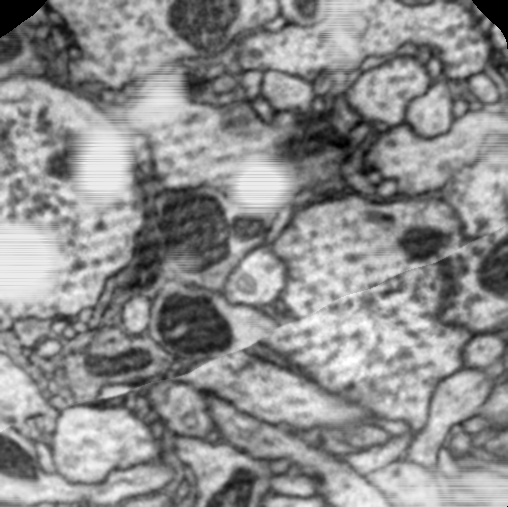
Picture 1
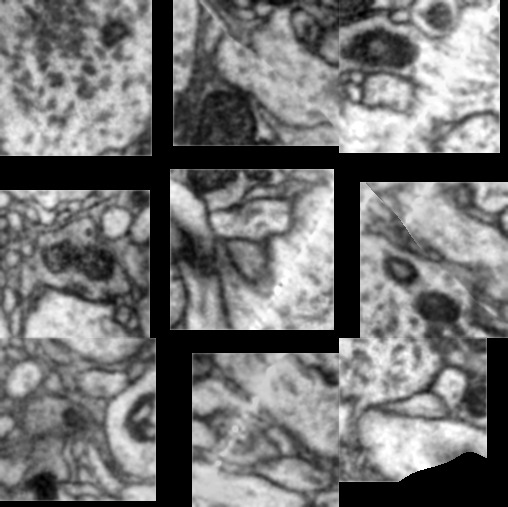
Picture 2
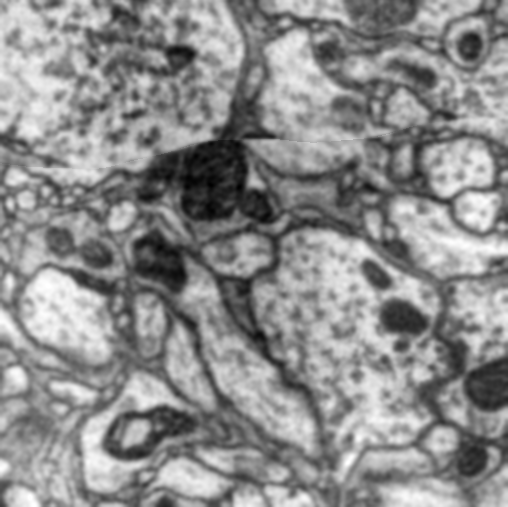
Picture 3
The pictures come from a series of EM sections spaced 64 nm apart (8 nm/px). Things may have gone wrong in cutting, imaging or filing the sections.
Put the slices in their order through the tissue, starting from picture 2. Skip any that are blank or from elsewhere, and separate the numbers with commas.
2, 3, 1

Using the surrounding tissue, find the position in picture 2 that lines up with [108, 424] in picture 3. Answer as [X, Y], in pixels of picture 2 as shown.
[132, 407]

